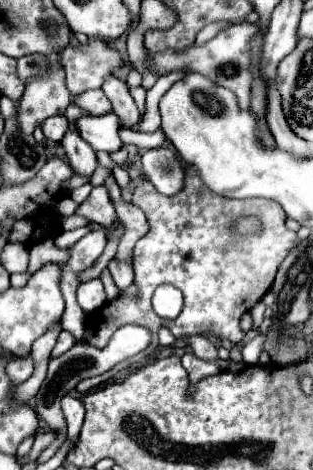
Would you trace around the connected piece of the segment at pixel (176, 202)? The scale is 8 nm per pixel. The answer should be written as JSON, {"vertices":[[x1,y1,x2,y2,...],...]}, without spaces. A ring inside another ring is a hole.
{"vertices":[[193,166,185,169,185,184,179,194,163,196,143,180,131,200,141,208,149,222,149,232,135,246,135,284,139,284,139,300,113,300,101,310,87,316,87,342,93,346,107,346,113,336,113,328,125,324,139,324,151,330,153,342,145,350,149,356,157,344,157,330,167,326,175,338,193,334,219,334,233,344,245,338,239,330,239,318,245,310,251,310,255,302,271,288,277,268,289,254,295,232,285,226,285,212,275,200,249,198,233,200,213,194,199,178],[239,216,259,216,263,220,263,234,255,238,239,238,231,232,231,222],[173,284,183,292,185,306,175,320,159,318,151,308,151,296,157,286]]}

